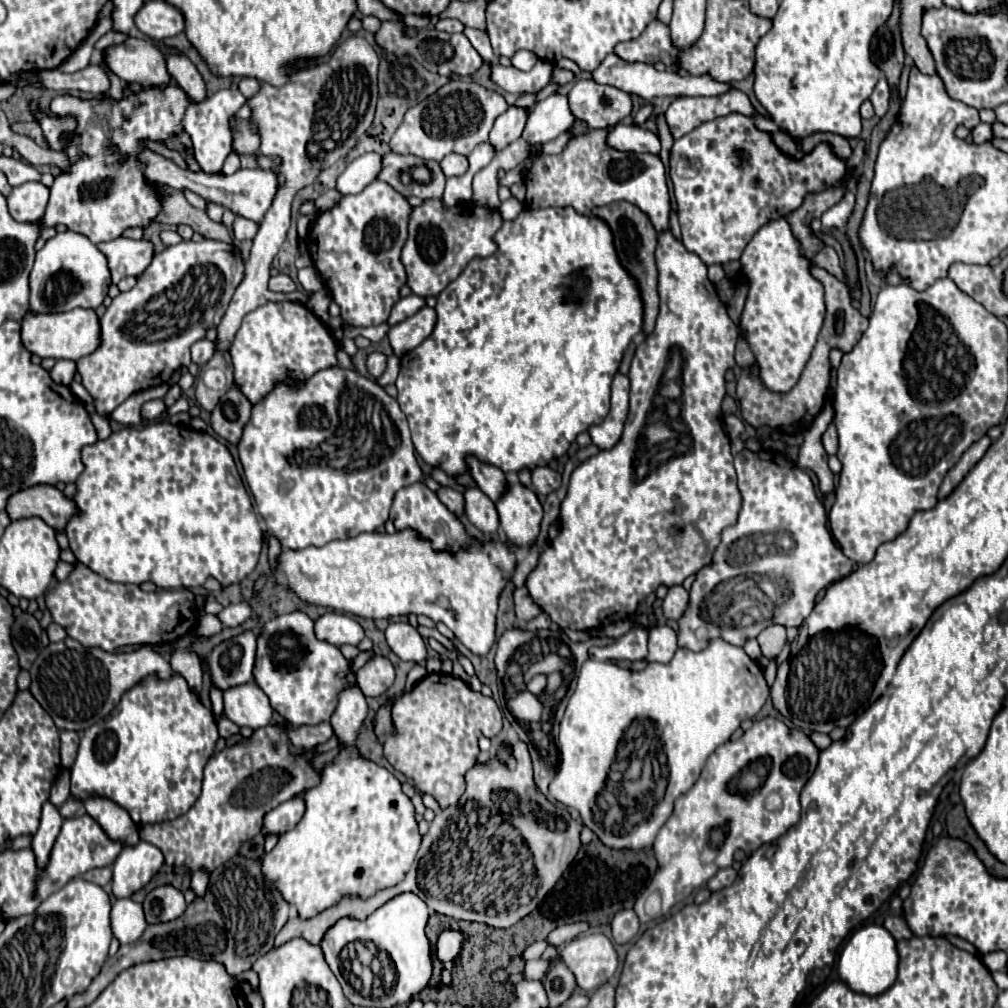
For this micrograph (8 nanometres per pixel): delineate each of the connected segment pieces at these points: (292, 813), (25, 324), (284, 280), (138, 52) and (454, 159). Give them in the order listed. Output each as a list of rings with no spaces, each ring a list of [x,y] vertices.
[[[290,798],[286,802],[282,802],[280,806],[276,806],[274,810],[270,810],[268,814],[264,814],[262,820],[262,834],[284,834],[288,830],[292,830],[300,818],[304,814],[304,802],[302,798]]]
[[[74,308],[62,314],[26,314],[22,320],[22,342],[40,358],[80,360],[100,348],[100,318],[94,310]]]
[[[278,274],[278,276],[272,276],[270,278],[270,290],[274,290],[274,292],[294,292],[296,290],[296,284],[292,282],[292,278],[290,276],[286,276],[286,274]]]
[[[128,36],[122,44],[112,44],[102,50],[102,64],[124,82],[142,82],[160,86],[170,80],[162,66],[162,52],[152,40]]]
[[[448,154],[442,162],[440,162],[444,174],[450,176],[462,176],[468,170],[468,158],[462,154]]]

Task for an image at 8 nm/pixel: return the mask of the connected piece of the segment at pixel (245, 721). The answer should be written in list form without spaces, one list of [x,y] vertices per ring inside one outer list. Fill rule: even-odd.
[[[254,682],[238,686],[238,690],[226,690],[224,694],[224,714],[240,728],[264,728],[272,722],[270,700]]]

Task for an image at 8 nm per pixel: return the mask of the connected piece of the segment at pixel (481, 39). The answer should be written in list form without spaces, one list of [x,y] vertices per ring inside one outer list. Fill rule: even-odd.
[[[466,28],[464,34],[468,36],[468,40],[472,42],[472,46],[478,50],[478,54],[484,58],[486,64],[492,64],[496,62],[496,56],[492,52],[492,46],[490,46],[490,40],[488,40],[488,34],[484,30],[474,30],[474,28]]]

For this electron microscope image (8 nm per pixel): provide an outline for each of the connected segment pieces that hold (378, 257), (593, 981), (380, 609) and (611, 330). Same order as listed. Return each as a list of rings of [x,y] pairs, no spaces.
[[[382,180],[360,194],[342,196],[334,208],[316,214],[308,250],[346,324],[378,326],[388,320],[392,306],[400,300],[400,288],[406,284],[400,252],[408,240],[410,214],[408,200]]]
[[[582,934],[568,942],[562,950],[564,964],[574,972],[578,988],[594,992],[618,968],[618,954],[614,944],[604,934]]]
[[[402,530],[396,534],[372,532],[358,534],[348,540],[332,540],[324,546],[308,546],[304,550],[282,550],[278,556],[278,572],[286,578],[286,588],[300,600],[316,606],[326,606],[354,616],[382,620],[406,614],[424,614],[434,622],[444,622],[454,636],[476,656],[486,656],[496,642],[496,610],[498,596],[512,576],[516,556],[512,548],[498,538],[480,546],[472,542],[468,550],[458,554],[432,552],[430,542],[418,538],[414,530]]]
[[[524,208],[516,220],[502,224],[494,240],[498,244],[496,254],[472,260],[458,276],[458,280],[452,280],[440,292],[436,304],[438,320],[434,332],[420,346],[402,356],[400,374],[396,380],[396,400],[408,418],[416,452],[426,464],[444,470],[452,478],[468,472],[468,456],[474,456],[484,464],[498,466],[504,474],[520,472],[524,468],[532,472],[534,468],[546,466],[550,460],[564,456],[580,432],[588,432],[590,426],[604,422],[610,410],[612,378],[618,372],[622,354],[628,348],[630,340],[642,330],[642,302],[638,302],[638,290],[634,290],[634,282],[630,282],[630,278],[622,274],[622,266],[618,266],[618,258],[614,258],[614,242],[610,242],[610,230],[606,230],[606,226],[598,222],[598,218],[576,214],[574,208]]]

